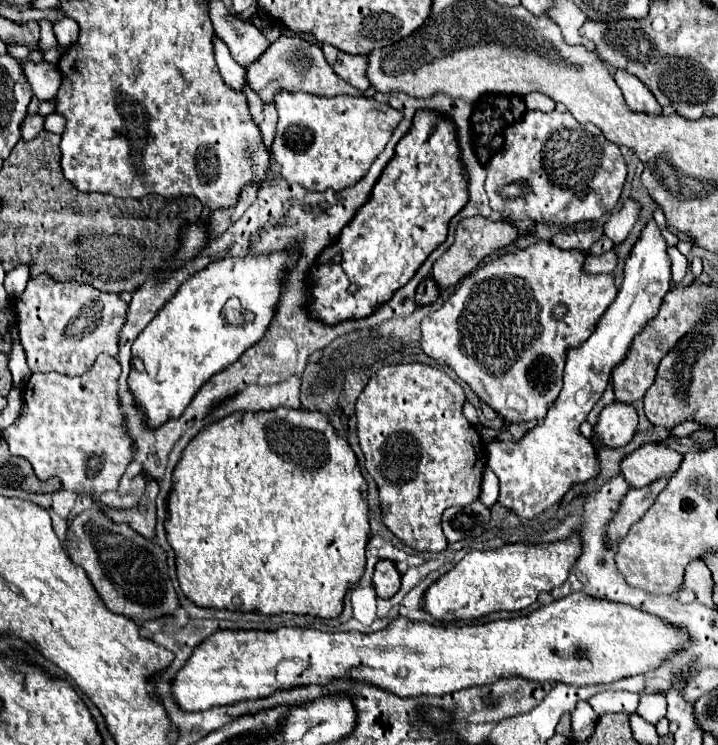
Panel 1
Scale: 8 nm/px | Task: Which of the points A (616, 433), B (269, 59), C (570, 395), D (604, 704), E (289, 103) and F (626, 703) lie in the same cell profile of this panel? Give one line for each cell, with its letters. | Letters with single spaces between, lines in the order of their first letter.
A
B
C
D F
E

